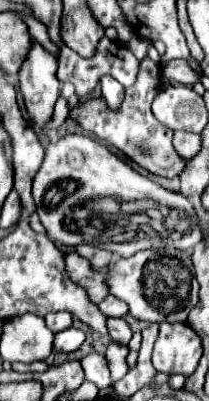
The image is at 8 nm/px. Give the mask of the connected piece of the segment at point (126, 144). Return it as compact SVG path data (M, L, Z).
M146 57L140 63L138 81L130 89L126 89L126 97L124 97L124 101L122 101L118 111L106 109L102 99L88 99L88 101L80 103L78 107L74 107L70 111L70 115L72 115L72 119L76 123L80 123L82 129L86 129L88 133L96 135L98 139L102 139L106 143L112 143L124 155L128 155L134 163L138 163L142 169L146 169L146 171L150 171L152 175L158 175L158 177L174 179L174 177L178 177L184 171L186 161L176 153L176 149L172 145L174 131L170 131L164 125L160 125L154 119L152 111L150 111L150 103L158 95L158 91L160 91L160 69L158 69L158 63L152 63Z

